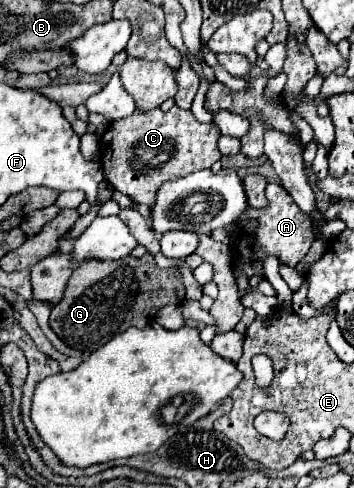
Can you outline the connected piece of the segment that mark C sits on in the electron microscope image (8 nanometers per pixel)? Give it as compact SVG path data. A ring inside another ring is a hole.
M177 106L169 112L163 112L161 108L151 112L133 112L123 120L111 122L107 132L101 136L101 166L105 180L113 190L127 194L133 202L151 206L163 180L211 168L221 160L217 138L219 128L215 124L203 124L193 116L193 112Z

